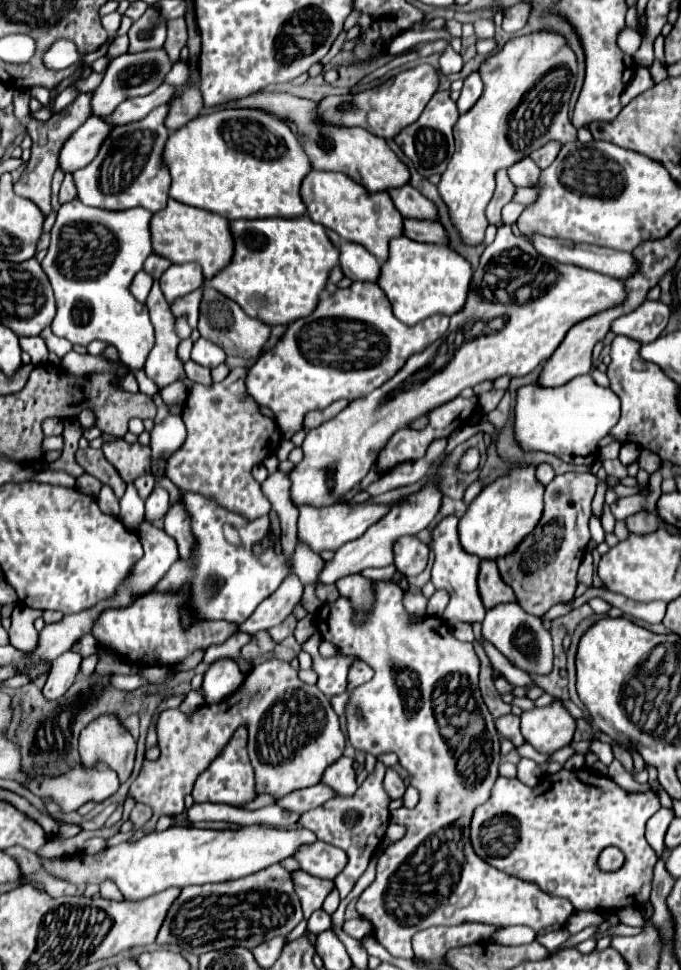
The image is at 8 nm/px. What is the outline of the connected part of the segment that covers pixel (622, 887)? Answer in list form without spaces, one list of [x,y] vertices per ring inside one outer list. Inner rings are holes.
[[[561,770],[559,774],[547,774],[535,788],[529,788],[517,778],[497,778],[491,788],[491,796],[485,804],[477,806],[471,818],[471,846],[479,858],[489,862],[493,868],[515,876],[525,882],[537,884],[551,896],[567,898],[575,910],[615,910],[635,904],[639,908],[649,900],[649,880],[657,856],[645,840],[647,820],[661,808],[659,798],[653,790],[627,792],[617,786],[611,778],[601,778],[595,770]],[[617,846],[625,854],[625,864],[617,872],[601,872],[597,858],[603,848]]]

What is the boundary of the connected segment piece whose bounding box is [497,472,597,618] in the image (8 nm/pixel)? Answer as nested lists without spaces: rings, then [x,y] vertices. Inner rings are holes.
[[[567,472],[555,476],[545,488],[545,512],[537,530],[531,534],[531,538],[521,542],[521,546],[509,554],[509,558],[497,560],[503,582],[513,588],[519,606],[525,612],[541,618],[551,606],[573,598],[577,588],[577,568],[591,538],[589,518],[595,488],[597,478],[591,472]]]

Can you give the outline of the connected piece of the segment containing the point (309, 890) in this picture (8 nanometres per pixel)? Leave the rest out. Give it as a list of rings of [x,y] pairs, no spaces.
[[[303,870],[293,872],[293,882],[295,882],[295,890],[297,896],[303,904],[303,914],[305,918],[309,918],[315,910],[321,908],[323,900],[327,898],[327,894],[335,888],[335,884],[331,880],[323,880],[323,878],[315,878]]]

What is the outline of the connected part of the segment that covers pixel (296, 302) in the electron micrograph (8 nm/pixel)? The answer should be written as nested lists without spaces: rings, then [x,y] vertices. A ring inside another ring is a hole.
[[[309,216],[233,220],[229,228],[233,236],[233,258],[229,266],[203,284],[229,296],[245,314],[269,326],[287,326],[311,314],[327,284],[329,270],[337,264],[337,248],[327,238],[325,228]]]

